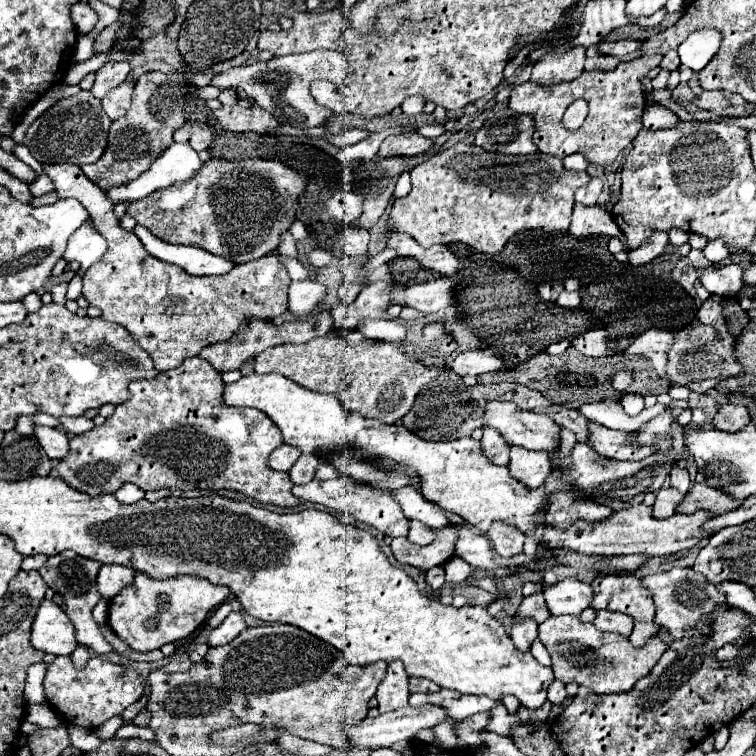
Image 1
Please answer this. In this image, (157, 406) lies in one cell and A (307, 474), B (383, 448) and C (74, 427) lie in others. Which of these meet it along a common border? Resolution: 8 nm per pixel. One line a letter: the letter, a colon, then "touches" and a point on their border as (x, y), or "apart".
A: touches (290, 479)
B: touches (256, 410)
C: touches (86, 431)

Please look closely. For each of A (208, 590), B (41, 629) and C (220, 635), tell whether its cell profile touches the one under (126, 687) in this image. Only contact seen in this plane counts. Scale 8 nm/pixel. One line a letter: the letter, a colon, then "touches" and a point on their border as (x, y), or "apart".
A: apart
B: touches (63, 655)
C: apart

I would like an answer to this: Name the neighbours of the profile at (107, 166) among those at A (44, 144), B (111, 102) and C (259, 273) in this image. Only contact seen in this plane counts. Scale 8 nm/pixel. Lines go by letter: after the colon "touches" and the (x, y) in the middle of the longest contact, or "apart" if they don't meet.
A: touches (105, 148)
B: touches (130, 105)
C: touches (91, 181)

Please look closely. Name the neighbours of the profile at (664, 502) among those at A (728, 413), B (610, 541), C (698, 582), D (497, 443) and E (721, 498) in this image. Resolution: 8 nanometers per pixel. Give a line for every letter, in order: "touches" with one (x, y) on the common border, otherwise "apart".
A: apart
B: touches (660, 518)
C: apart
D: apart
E: touches (681, 502)

